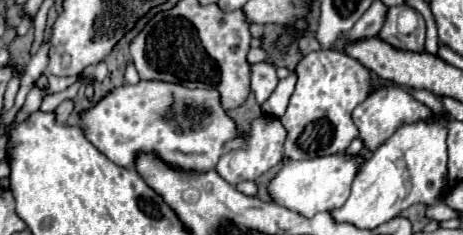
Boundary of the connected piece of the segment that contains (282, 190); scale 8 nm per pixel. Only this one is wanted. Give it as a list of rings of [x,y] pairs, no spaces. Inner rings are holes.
[[[335,153],[327,157],[305,159],[305,161],[287,161],[267,189],[275,199],[275,203],[291,211],[297,211],[305,217],[313,217],[319,211],[333,211],[347,201],[351,193],[351,183],[361,165],[363,165],[363,157],[349,153]]]

